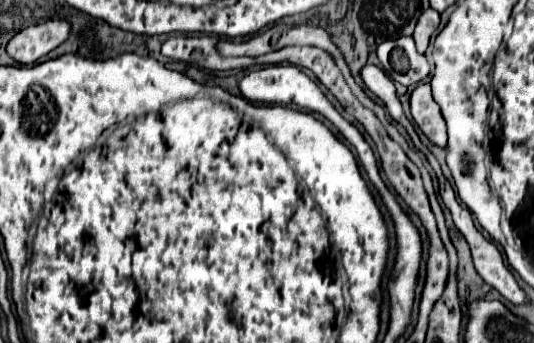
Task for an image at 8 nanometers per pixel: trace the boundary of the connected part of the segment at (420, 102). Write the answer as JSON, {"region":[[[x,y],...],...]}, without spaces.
{"region":[[[421,82],[417,88],[411,92],[409,98],[411,104],[411,116],[419,130],[437,146],[445,148],[447,144],[447,132],[445,132],[445,120],[441,118],[441,110],[437,102],[431,98],[431,88],[429,84]]]}

